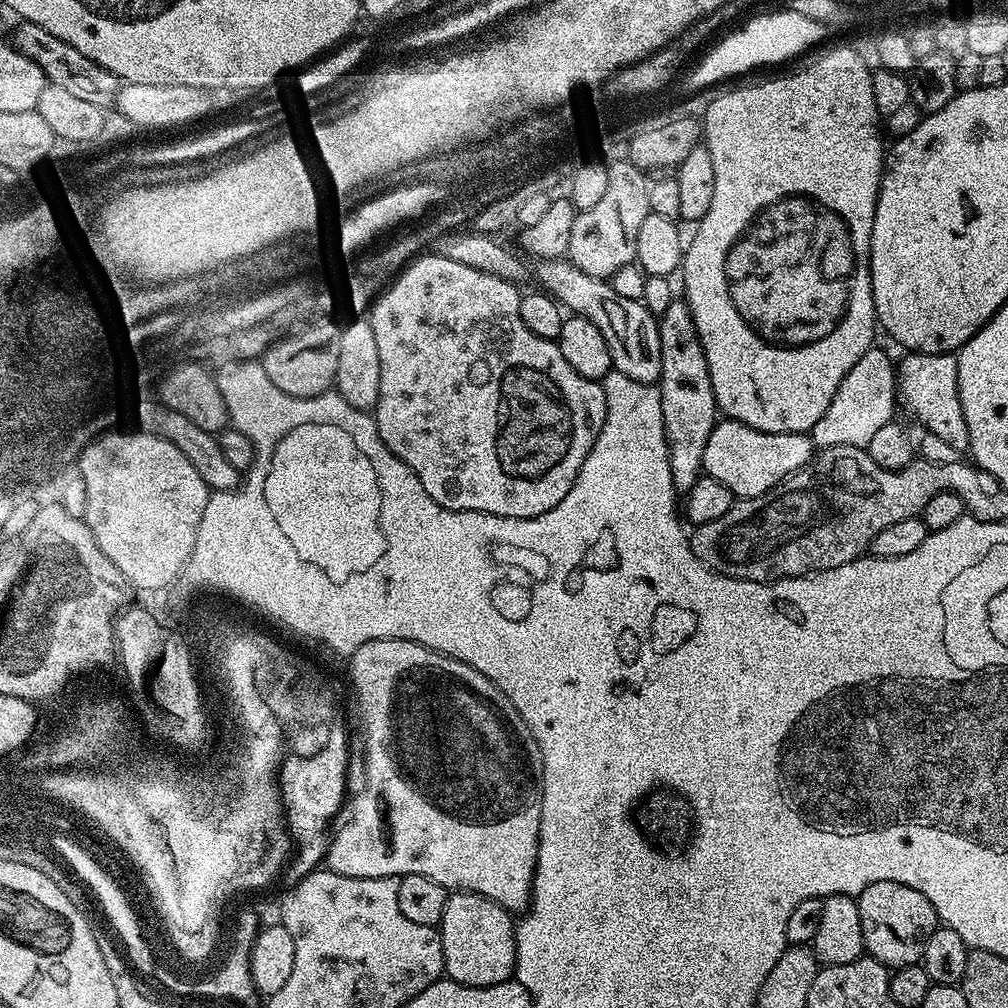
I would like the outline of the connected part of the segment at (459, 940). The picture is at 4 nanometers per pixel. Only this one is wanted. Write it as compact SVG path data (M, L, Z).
M453 891L444 907L438 931L447 979L465 984L468 988L485 988L513 979L516 971L516 925L513 913L501 904L495 904L490 898L479 896L476 892Z

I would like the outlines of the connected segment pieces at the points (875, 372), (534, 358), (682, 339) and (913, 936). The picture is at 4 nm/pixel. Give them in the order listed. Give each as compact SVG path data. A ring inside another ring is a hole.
M880 346L866 350L854 370L850 370L850 374L842 378L830 406L826 406L826 414L822 414L822 418L816 423L814 436L819 447L852 444L856 448L867 449L870 438L874 438L880 427L890 423L888 392L896 391L897 369L894 367L894 360L891 360Z
M424 254L399 273L371 305L370 319L374 326L374 339L378 341L380 363L380 393L374 409L378 434L384 445L399 460L406 462L410 470L414 470L422 482L422 490L426 490L426 494L430 494L430 498L434 498L434 502L443 508L523 520L546 514L546 510L554 510L554 506L558 506L558 502L570 494L570 486L574 486L574 478L578 478L578 470L582 470L582 462L586 462L604 425L606 394L603 383L582 378L582 374L578 374L578 370L566 362L557 341L538 338L538 334L526 330L520 317L521 295L521 289L509 280L484 274L482 270L474 270L471 266L462 266L462 262L452 262L450 258Z
M673 298L666 306L663 316L659 317L660 337L662 338L662 374L658 381L662 398L662 418L664 433L668 439L670 474L674 478L677 493L687 494L690 486L701 476L706 454L706 442L718 423L718 409L714 398L714 386L710 382L710 370L706 366L706 354L700 345L700 335L696 333L694 318L683 299Z
M874 882L863 885L858 897L862 918L862 938L867 955L889 970L920 964L924 958L926 942L938 926L934 906L918 890L902 886L902 882Z

